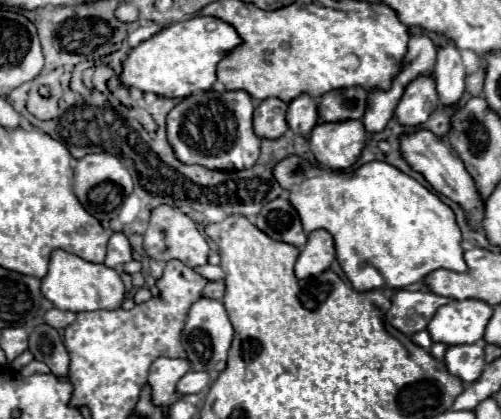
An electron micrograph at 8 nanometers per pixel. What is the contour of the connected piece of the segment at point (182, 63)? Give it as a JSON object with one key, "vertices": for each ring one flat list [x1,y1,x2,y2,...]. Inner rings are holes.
{"vertices":[[195,16,175,22,131,50,123,62,121,82,165,98,185,98,197,90,211,90,217,80,217,64,241,42,237,30,221,18]]}

